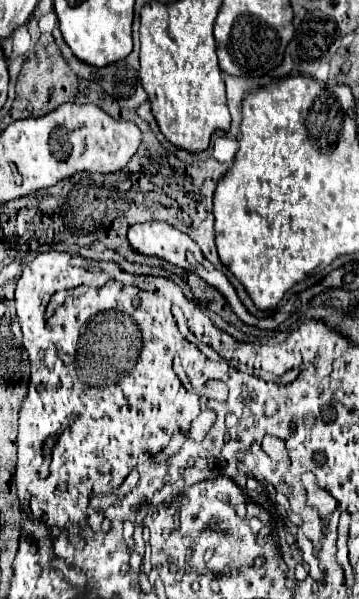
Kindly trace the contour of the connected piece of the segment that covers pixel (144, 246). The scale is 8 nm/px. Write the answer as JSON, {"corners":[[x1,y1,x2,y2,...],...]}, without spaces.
{"corners":[[144,222,144,224,134,224,134,226,130,226,130,230,128,230,128,242,130,242,130,248,132,248,134,252,142,254,142,256,162,258,162,260,166,260,166,262,170,262,170,264,174,264,174,266,178,266,178,268,184,268,184,270,194,272,196,276,204,278,210,286,214,286,214,288,228,300,230,308,234,310,234,314,236,314,244,324,248,324,248,326,258,326,260,320,258,320,256,316,252,316,252,314,242,306,242,302,238,300,238,296,236,296,232,284,228,282,228,278,226,278,220,270,216,270,216,268,202,256,202,252,198,250,198,246,192,242,190,236,186,236,186,234,178,232,176,228,172,228,172,226,168,226,168,224,162,224,162,222]]}

